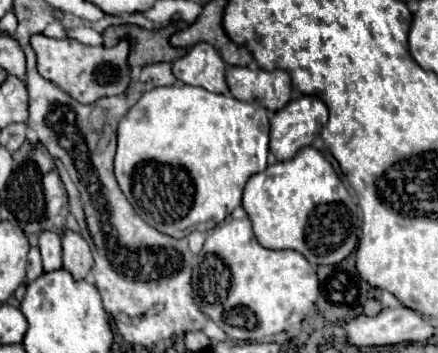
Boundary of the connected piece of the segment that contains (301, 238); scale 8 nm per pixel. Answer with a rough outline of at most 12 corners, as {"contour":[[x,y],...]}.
{"contour":[[314,147],[248,179],[266,249],[312,265],[356,247],[356,203]]}

